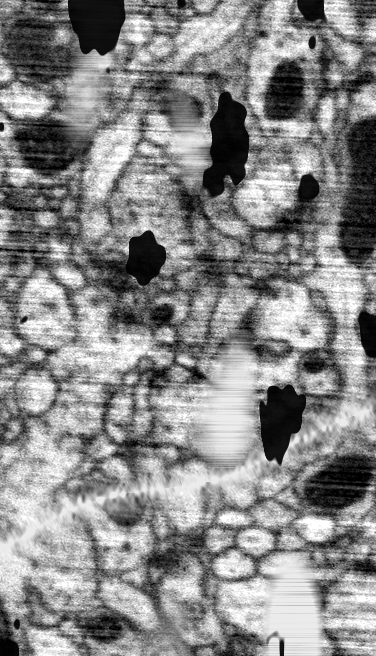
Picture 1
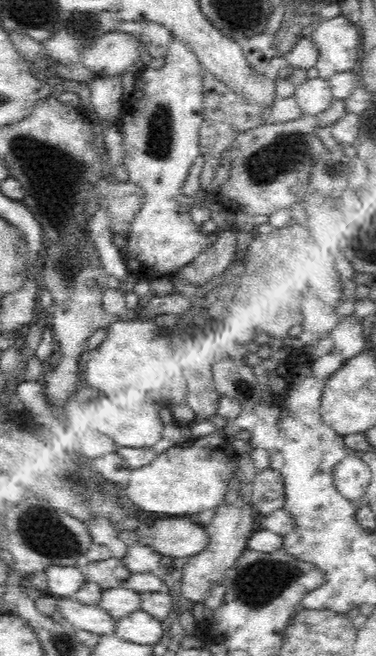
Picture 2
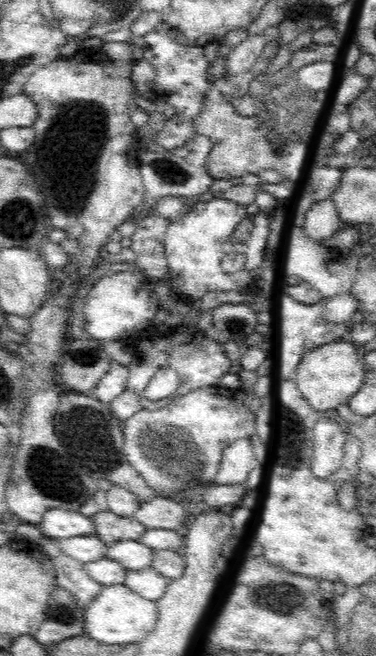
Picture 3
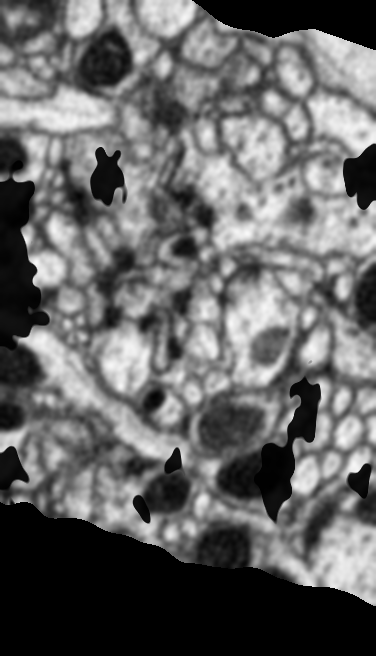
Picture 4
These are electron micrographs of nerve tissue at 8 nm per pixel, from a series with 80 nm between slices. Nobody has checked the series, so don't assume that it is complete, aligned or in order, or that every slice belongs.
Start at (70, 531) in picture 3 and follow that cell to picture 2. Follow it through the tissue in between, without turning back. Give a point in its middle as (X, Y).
(64, 581)

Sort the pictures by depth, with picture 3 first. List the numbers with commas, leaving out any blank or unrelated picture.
3, 4, 1, 2

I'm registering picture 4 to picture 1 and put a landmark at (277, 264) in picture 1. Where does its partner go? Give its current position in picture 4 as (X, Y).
(88, 316)

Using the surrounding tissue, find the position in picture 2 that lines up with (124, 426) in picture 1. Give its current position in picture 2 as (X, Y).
(259, 500)

